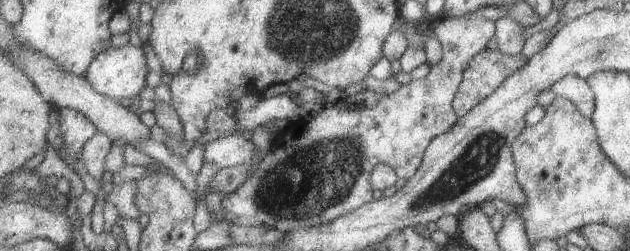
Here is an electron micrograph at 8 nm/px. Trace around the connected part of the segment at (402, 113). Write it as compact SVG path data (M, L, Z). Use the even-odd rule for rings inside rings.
M461 16L461 18L449 17L447 20L432 24L430 29L432 31L432 36L439 41L441 53L443 54L441 60L430 68L427 76L424 76L421 80L411 79L410 82L401 85L395 92L384 95L383 100L377 100L377 104L375 104L373 108L359 110L359 108L351 108L351 106L348 106L347 100L341 100L335 104L327 105L319 114L315 114L315 116L311 116L311 118L286 124L285 129L278 135L271 150L268 151L263 160L253 165L254 170L246 178L246 181L237 189L233 191L228 190L225 193L225 198L223 198L223 210L225 210L225 214L227 214L227 220L243 227L265 226L268 228L275 228L280 232L290 232L315 225L325 225L373 201L374 190L373 186L371 186L371 174L373 174L373 170L375 170L377 164L386 163L393 168L397 179L403 178L403 180L409 180L409 178L418 171L418 166L421 164L423 154L426 151L426 147L430 145L430 142L435 137L443 134L443 132L450 130L451 126L454 126L454 123L458 120L454 108L451 107L451 103L454 101L455 92L461 82L462 72L465 70L469 58L475 56L477 52L484 50L487 42L494 36L494 22L489 22L489 20L481 18L481 16Z

